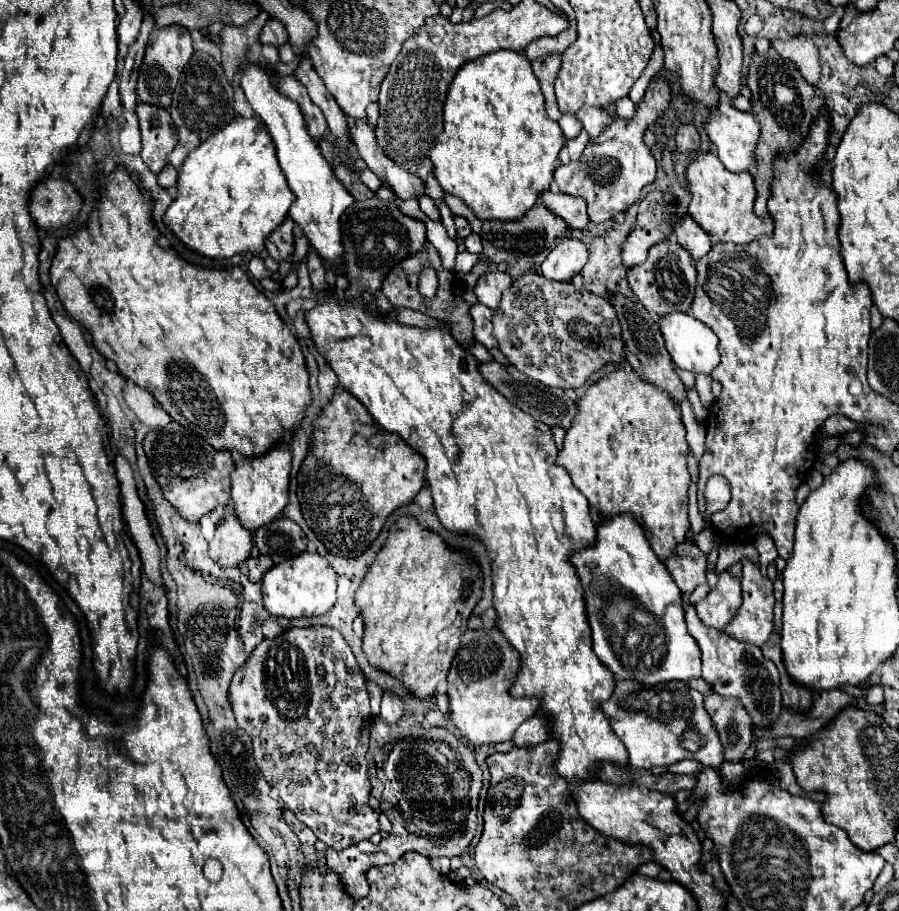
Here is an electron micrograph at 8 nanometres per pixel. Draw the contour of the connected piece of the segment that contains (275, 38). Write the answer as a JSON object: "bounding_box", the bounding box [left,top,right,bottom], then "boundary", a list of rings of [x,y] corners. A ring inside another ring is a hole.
{"bounding_box":[260,18,288,46],"boundary":[[[270,18],[260,32],[260,42],[262,44],[272,44],[272,46],[282,46],[284,42],[288,42],[288,34],[286,34],[284,24],[276,18]]]}

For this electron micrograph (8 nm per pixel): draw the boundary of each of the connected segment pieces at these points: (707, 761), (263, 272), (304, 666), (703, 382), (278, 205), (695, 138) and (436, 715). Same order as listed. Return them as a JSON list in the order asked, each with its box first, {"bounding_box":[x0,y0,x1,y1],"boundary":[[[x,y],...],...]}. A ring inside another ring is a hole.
[{"bounding_box":[600,680,722,768],"boundary":[[[616,680],[610,700],[600,704],[612,730],[620,736],[628,752],[628,766],[652,768],[670,766],[678,760],[696,760],[702,766],[720,768],[722,742],[714,722],[702,706],[702,694],[680,680],[662,684],[638,684],[634,680]],[[634,688],[638,688],[634,692]]]},{"bounding_box":[250,258,272,280],"boundary":[[[252,258],[252,260],[250,260],[250,274],[252,274],[256,280],[262,280],[262,278],[272,276],[272,272],[264,266],[264,260],[262,260],[262,258]]]},{"bounding_box":[228,626,378,850],"boundary":[[[292,626],[272,640],[262,640],[252,650],[246,664],[234,674],[228,696],[238,726],[252,738],[252,754],[262,776],[280,792],[278,796],[286,808],[290,808],[318,840],[334,850],[342,850],[362,840],[370,840],[370,836],[378,832],[378,812],[368,806],[370,780],[366,776],[366,752],[372,712],[366,678],[362,676],[350,646],[336,628]]]},{"bounding_box":[695,374,714,407],"boundary":[[[699,374],[695,379],[695,387],[699,394],[700,400],[705,407],[710,407],[714,401],[711,391],[712,377],[706,374]]]},{"bounding_box":[164,118,294,260],"boundary":[[[234,118],[230,124],[226,124],[226,128],[218,130],[194,152],[190,152],[180,170],[178,194],[168,208],[164,222],[188,248],[196,250],[202,256],[222,260],[242,252],[254,254],[264,250],[266,236],[270,236],[270,232],[282,224],[288,208],[294,202],[294,192],[290,190],[276,158],[276,146],[266,130],[258,130],[258,124],[260,122],[256,118]]]},{"bounding_box":[676,124,700,154],"boundary":[[[682,124],[676,130],[676,146],[682,154],[694,154],[700,148],[700,136],[692,124]]]},{"bounding_box":[424,708,446,726],"boundary":[[[432,708],[432,710],[428,710],[428,712],[424,714],[424,724],[426,724],[426,726],[444,726],[444,724],[446,724],[446,722],[444,722],[444,714],[442,714],[440,710]]]}]

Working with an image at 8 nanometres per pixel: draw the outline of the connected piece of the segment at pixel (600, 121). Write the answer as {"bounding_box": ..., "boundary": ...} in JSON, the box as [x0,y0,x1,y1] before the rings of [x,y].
{"bounding_box":[576,108,614,138],"boundary":[[[582,108],[576,116],[582,120],[584,130],[588,132],[590,138],[598,136],[602,132],[602,128],[614,120],[612,116],[608,116],[604,110],[598,110],[598,108]]]}

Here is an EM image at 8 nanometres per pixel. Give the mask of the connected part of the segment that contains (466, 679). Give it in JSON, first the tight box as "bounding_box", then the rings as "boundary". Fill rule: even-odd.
{"bounding_box":[448,628,538,746],"boundary":[[[498,628],[466,630],[462,636],[462,644],[448,674],[448,698],[454,726],[474,746],[512,740],[516,728],[538,712],[538,698],[516,698],[510,694],[510,686],[516,680],[518,668],[520,656]]]}

